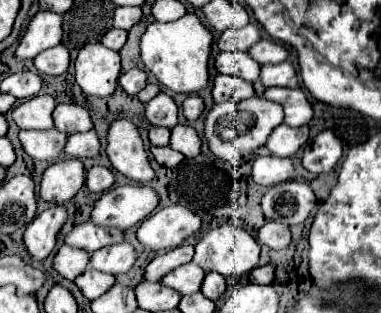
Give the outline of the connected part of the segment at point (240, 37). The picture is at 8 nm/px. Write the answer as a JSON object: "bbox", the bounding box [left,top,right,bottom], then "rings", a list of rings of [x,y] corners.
{"bbox":[219,23,261,51],"rings":[[[249,23],[241,29],[227,29],[223,31],[219,39],[221,49],[237,49],[237,51],[249,51],[251,45],[255,45],[261,39],[261,31],[257,25]]]}

